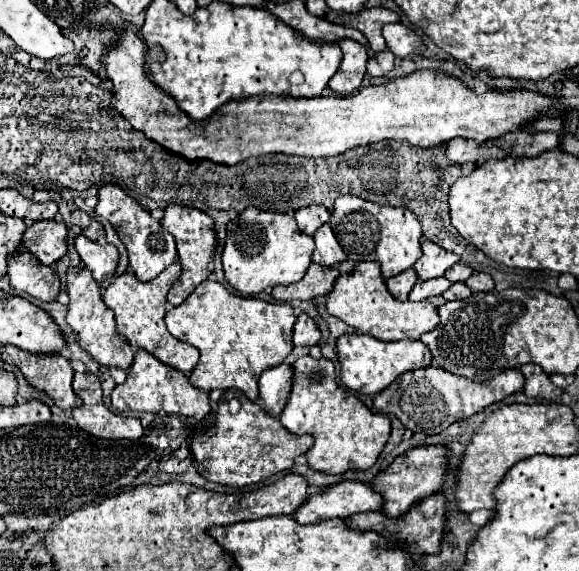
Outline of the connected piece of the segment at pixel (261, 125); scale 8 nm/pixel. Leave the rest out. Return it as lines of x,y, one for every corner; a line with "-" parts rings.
131,31
121,33
119,45
109,51
103,57
103,65
109,73
109,79
117,87
111,105
133,125
133,129
145,133
147,139
157,141
161,147
165,147
169,153
181,155
183,159
195,161
195,159
209,159
213,163
221,165
235,165
243,159
267,155
267,153
285,153
285,155
303,155
303,157
333,157
341,155
353,147
383,141
383,139
395,139
395,141
409,141
411,145
419,147
433,147
441,145
453,137
473,139
477,143
483,143
491,137
501,137
503,133
515,131
525,121
535,119
537,115
551,115
561,113
561,105
557,101
549,101
543,95
529,93
529,91
515,91
509,95
503,93
483,93
475,95
473,91
465,89
459,79
447,77
437,71
415,71
407,77
397,77
383,85
373,85
355,91
353,95
321,95
313,99
291,99
291,97
277,97
277,95
259,95
249,97
243,101
231,101
225,107
221,107
217,113
213,113
207,121
191,121
175,103
171,95
167,95
159,85
149,81
145,73
145,57
147,57
147,45

